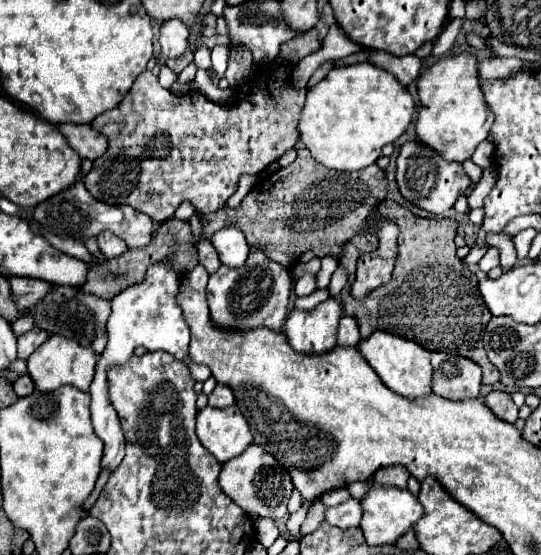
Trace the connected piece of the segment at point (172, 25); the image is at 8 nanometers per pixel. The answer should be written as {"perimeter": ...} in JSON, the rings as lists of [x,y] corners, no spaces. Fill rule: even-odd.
{"perimeter":[[[181,20],[161,22],[161,36],[159,36],[161,62],[159,64],[165,64],[165,60],[169,58],[179,58],[187,50],[187,36],[189,36],[189,28]]]}

